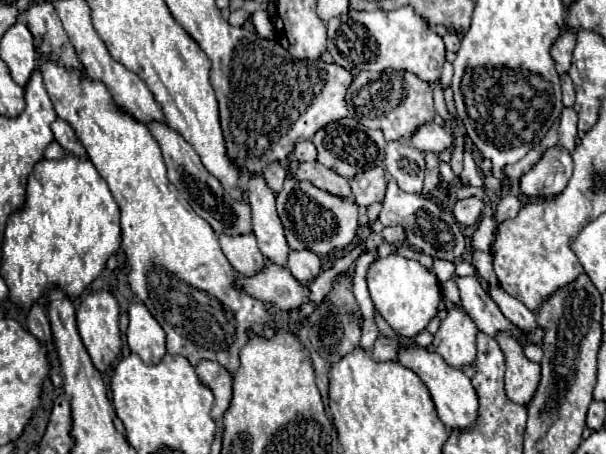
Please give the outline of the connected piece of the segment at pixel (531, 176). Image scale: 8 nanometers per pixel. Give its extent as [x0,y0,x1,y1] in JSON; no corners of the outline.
[520,148,572,198]

